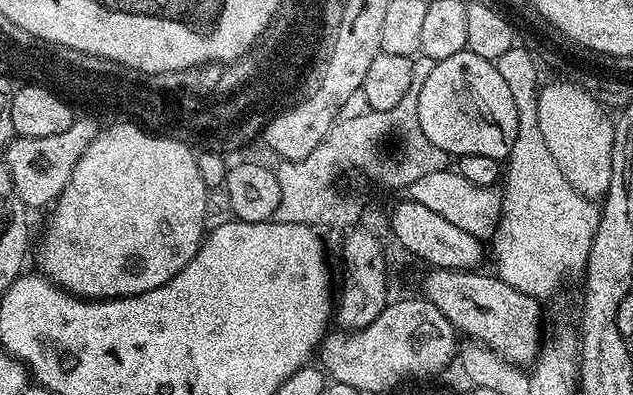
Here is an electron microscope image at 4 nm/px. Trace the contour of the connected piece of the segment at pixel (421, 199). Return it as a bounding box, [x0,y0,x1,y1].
[408,168,501,240]

